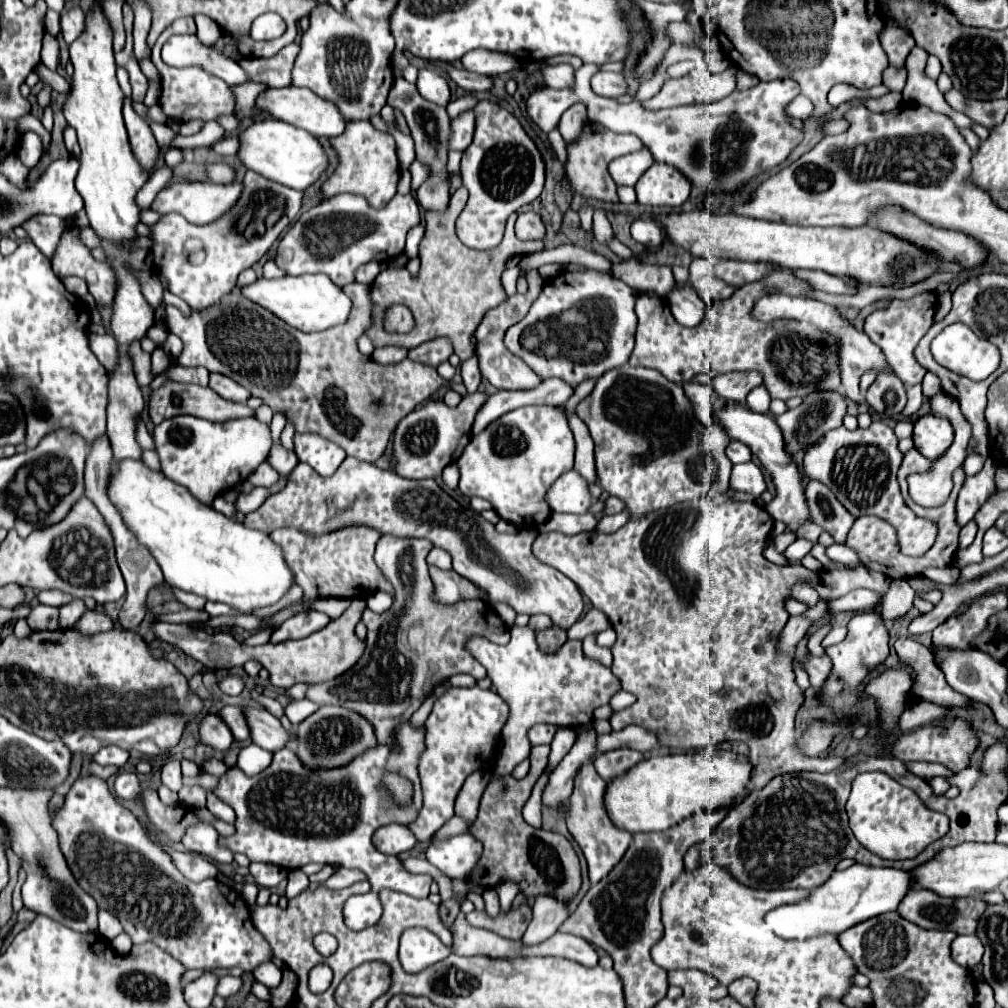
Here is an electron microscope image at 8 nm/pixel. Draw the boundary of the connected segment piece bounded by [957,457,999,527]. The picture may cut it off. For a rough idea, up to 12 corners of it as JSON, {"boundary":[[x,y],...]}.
{"boundary":[[987,457],[965,479],[957,497],[957,523],[965,527],[995,489],[999,463]]}

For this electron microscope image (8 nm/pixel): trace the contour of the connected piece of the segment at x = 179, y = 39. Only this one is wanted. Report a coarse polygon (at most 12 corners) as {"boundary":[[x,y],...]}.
{"boundary":[[173,35],[163,45],[171,67],[201,65],[227,85],[247,73],[197,35]]}

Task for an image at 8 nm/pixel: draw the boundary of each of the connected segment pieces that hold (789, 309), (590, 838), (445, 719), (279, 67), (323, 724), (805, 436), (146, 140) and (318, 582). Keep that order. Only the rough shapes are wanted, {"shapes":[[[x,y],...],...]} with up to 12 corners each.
{"shapes":[[[765,295],[751,317],[807,321],[837,339],[841,385],[857,403],[861,375],[889,369],[885,353],[835,307]],[[587,761],[575,775],[567,827],[591,883],[621,861],[631,833],[603,809],[605,781]],[[449,687],[425,721],[419,843],[453,817],[473,771],[495,767],[509,705]],[[299,43],[273,57],[241,59],[255,83],[287,87]],[[325,705],[297,725],[309,769],[361,757],[377,737],[365,717]],[[839,391],[809,393],[777,417],[787,451],[815,445],[843,425]],[[125,99],[123,117],[133,155],[145,171],[157,165],[161,149],[151,127]],[[275,529],[309,599],[393,587],[373,561],[379,533]]]}

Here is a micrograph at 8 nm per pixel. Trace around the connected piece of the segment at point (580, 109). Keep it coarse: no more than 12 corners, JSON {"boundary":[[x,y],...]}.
{"boundary":[[585,103],[563,113],[559,133],[575,141],[589,123]]}

